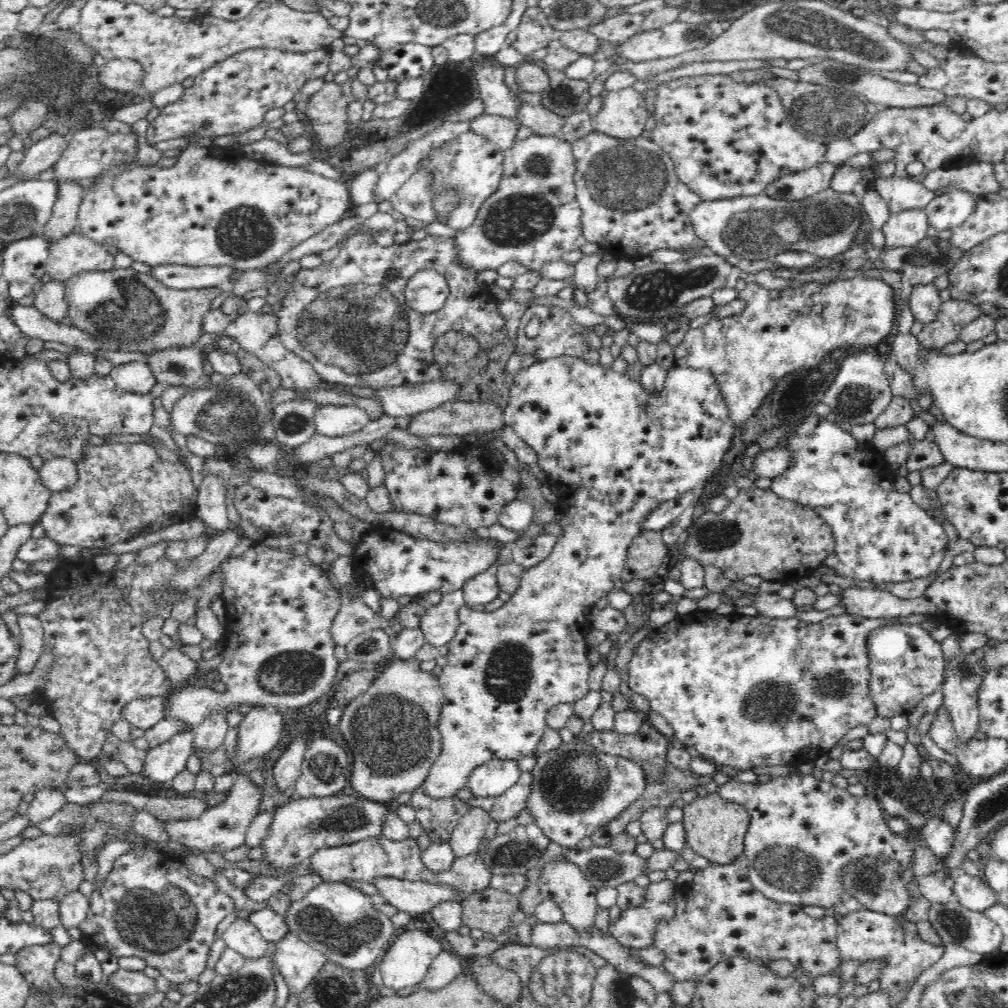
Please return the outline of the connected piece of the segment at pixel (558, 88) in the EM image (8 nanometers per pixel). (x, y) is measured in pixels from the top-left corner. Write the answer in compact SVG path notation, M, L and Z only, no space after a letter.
M546 68L546 71L549 85L541 92L541 105L564 117L586 109L592 99L586 80L572 80L556 69Z

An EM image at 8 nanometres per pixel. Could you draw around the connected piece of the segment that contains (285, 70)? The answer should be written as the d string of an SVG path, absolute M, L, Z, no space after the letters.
M248 48L194 78L194 84L174 104L160 110L146 131L149 145L198 133L215 139L217 136L240 136L263 122L264 115L273 108L284 107L294 94L310 80L323 78L329 71L326 50L306 52L276 50L275 48Z

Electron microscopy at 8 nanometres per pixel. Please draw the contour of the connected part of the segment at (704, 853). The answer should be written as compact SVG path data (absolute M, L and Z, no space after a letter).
M717 792L696 798L683 807L683 825L687 847L691 848L710 864L726 865L744 854L745 834L749 829L750 815L744 806L727 801Z

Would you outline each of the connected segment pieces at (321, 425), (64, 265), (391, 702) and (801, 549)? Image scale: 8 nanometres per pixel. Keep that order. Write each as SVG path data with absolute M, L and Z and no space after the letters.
M325 405L316 410L316 433L331 437L362 430L370 416L356 405Z
M78 229L67 238L48 242L46 276L51 280L65 283L80 273L114 269L115 257L108 252L109 246L90 241L90 238L80 234Z
M394 657L379 669L368 690L348 703L340 720L340 733L354 756L350 783L357 796L394 804L399 794L414 793L423 785L442 751L439 716L444 702L438 674L422 670L416 657Z
M758 487L739 489L738 495L720 513L707 511L694 520L682 538L682 552L688 558L695 558L703 566L711 564L722 572L728 580L742 580L745 576L761 576L764 581L786 584L808 577L816 571L824 560L834 554L834 533L812 508L780 498L771 488Z

